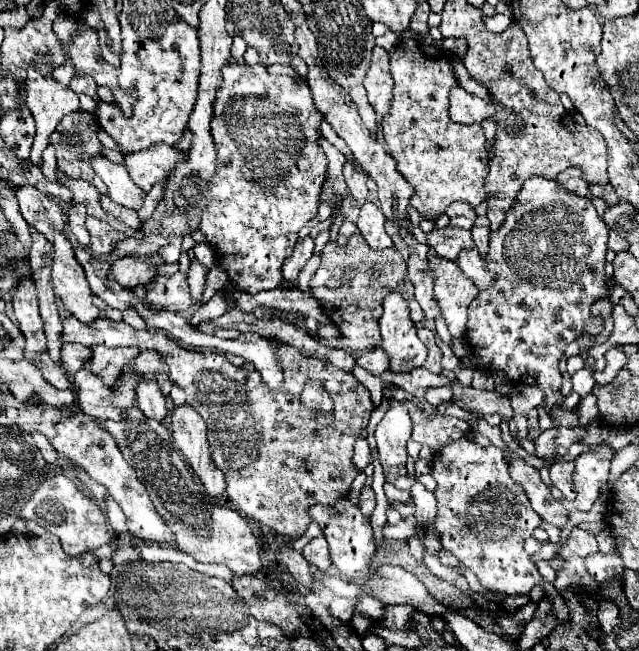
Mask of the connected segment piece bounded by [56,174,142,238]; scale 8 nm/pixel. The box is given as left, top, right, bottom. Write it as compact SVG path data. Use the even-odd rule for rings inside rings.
M56 174L56 176L58 176L58 180L60 180L66 188L70 188L70 192L72 192L72 204L84 204L84 206L86 206L86 212L88 212L90 216L94 216L94 218L98 218L98 220L102 220L102 222L110 222L110 226L114 226L114 230L118 230L118 232L122 232L122 234L126 234L126 236L142 238L142 234L138 234L136 230L132 230L130 226L118 222L114 216L110 216L108 212L102 210L102 206L100 206L100 192L98 192L90 182L80 180L80 178L78 178L78 180L62 178L62 174Z

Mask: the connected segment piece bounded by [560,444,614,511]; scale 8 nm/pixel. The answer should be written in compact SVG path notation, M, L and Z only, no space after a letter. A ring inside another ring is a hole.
M600 444L596 452L588 452L576 458L574 484L576 484L577 497L567 503L565 499L560 500L568 511L590 510L590 506L600 494L600 488L608 482L608 470L610 470L612 456L614 456L614 450L608 444Z

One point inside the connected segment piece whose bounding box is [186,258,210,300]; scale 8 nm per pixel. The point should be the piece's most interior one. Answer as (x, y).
(197, 274)

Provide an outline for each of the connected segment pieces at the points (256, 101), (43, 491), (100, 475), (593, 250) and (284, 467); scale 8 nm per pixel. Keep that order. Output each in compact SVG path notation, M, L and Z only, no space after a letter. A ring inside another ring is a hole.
M224 64L222 66L222 86L220 90L216 92L216 98L214 98L214 114L212 114L212 122L210 122L210 128L212 128L212 138L214 138L214 146L216 146L216 152L218 152L218 158L216 158L216 176L214 180L210 180L208 184L204 184L202 188L194 186L192 182L188 186L182 188L182 196L188 200L188 202L194 202L194 198L198 194L204 194L208 204L206 208L202 210L202 216L200 216L200 230L206 238L208 244L212 244L214 248L214 254L216 254L216 260L218 264L226 270L230 282L242 290L242 292L248 292L248 294L258 294L260 290L272 290L276 286L282 284L282 264L286 260L286 256L290 256L290 250L294 248L296 240L298 240L298 232L302 230L302 226L312 220L318 212L318 196L320 196L320 188L324 184L324 178L326 178L326 170L328 170L328 160L326 160L326 154L324 150L320 148L320 136L322 136L322 130L320 130L320 124L324 120L324 114L320 114L320 110L316 108L314 100L312 100L312 94L310 94L310 88L306 86L306 82L302 84L296 84L292 80L292 76L270 76L266 72L266 66L262 64L256 64L256 66L236 66L236 64Z
M52 476L46 482L42 482L38 490L32 494L32 498L24 504L24 518L34 520L48 532L56 534L62 542L64 552L70 556L94 552L102 544L112 544L112 538L108 534L108 524L106 524L104 512L100 510L98 502L86 496L78 488L78 484L66 476Z
M78 412L72 418L66 418L66 422L60 422L56 426L56 430L58 430L58 436L50 440L52 446L56 448L56 452L60 456L66 456L74 464L82 466L82 470L86 470L96 482L106 486L110 496L120 504L120 508L126 516L126 522L128 522L128 532L134 538L152 540L152 542L168 542L168 544L174 540L170 534L170 528L160 518L146 488L138 480L136 470L124 460L120 448L116 446L116 440L106 430L102 430L98 426L98 422L94 422L94 418Z
M530 178L522 190L518 192L510 212L506 212L506 218L504 218L504 224L494 230L490 234L490 248L486 252L486 256L482 256L476 248L470 248L470 250L462 250L456 264L460 266L460 270L464 272L466 278L470 278L476 288L478 288L478 296L476 300L468 306L468 324L466 324L466 332L464 332L464 340L468 346L472 346L472 354L478 356L478 368L480 370L488 370L488 372L502 372L506 380L514 382L514 384L528 384L528 386L538 386L544 390L544 408L550 412L550 418L552 418L552 424L554 428L558 430L554 442L558 446L564 446L564 448L570 448L572 444L580 442L580 438L586 434L586 426L580 426L578 422L578 414L576 410L560 410L560 402L564 400L564 396L560 394L560 386L562 386L562 374L558 370L558 362L560 358L564 356L564 350L566 346L580 338L582 334L592 334L592 336L598 336L602 330L604 330L604 320L602 316L594 316L592 314L592 304L600 298L608 298L610 292L612 292L612 286L608 284L608 278L606 278L606 272L604 272L604 264L606 264L606 252L608 252L608 226L602 222L602 218L596 214L596 208L590 204L590 200L586 198L578 198L578 196L570 196L560 184L552 182L552 180L544 180L544 178Z
M70 316L64 320L62 340L78 342L84 346L94 346L94 344L104 344L112 348L132 346L138 350L158 352L170 368L170 382L172 382L170 400L174 404L190 404L204 418L208 426L208 444L212 450L214 464L226 476L228 504L238 512L246 514L248 518L258 520L262 526L286 534L288 538L298 538L304 534L306 526L310 524L310 516L306 514L306 510L312 504L330 504L336 502L338 498L344 498L358 474L358 468L352 462L352 454L354 454L354 442L360 436L360 430L366 428L372 412L370 394L366 388L360 386L360 382L352 374L342 372L330 363L316 358L304 358L292 346L280 346L280 368L284 372L284 382L280 384L280 388L268 390L254 364L246 362L244 366L232 366L224 355L218 355L216 352L184 350L174 340L170 340L162 330L134 330L126 322L112 322L106 318L98 318L90 324L84 324L74 316ZM312 378L322 382L322 386L326 386L326 390L332 394L335 412L310 414L302 410L300 404L302 386Z

